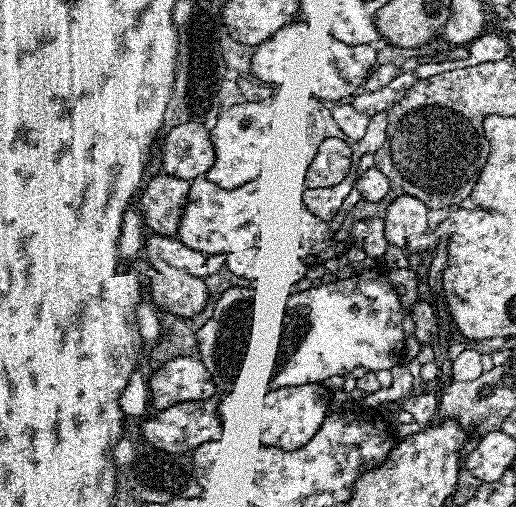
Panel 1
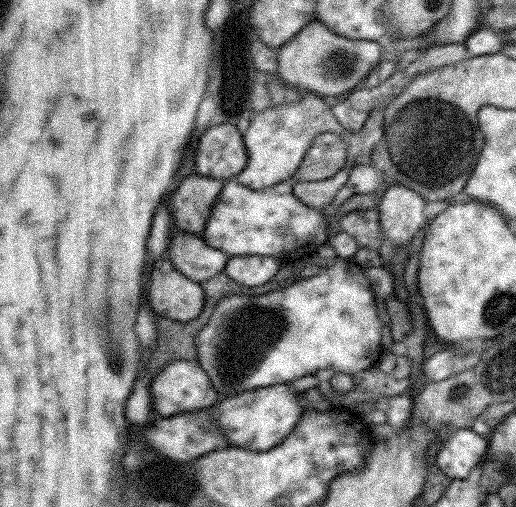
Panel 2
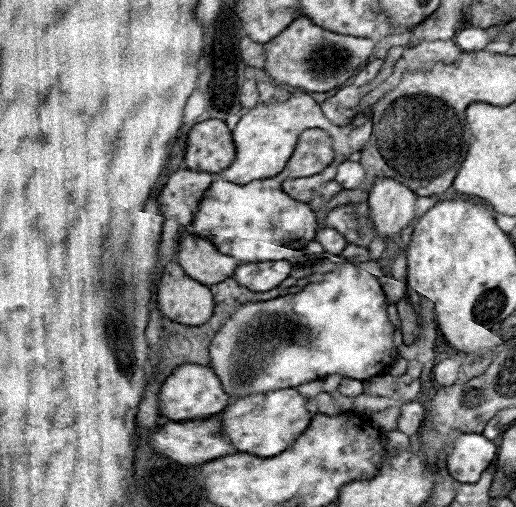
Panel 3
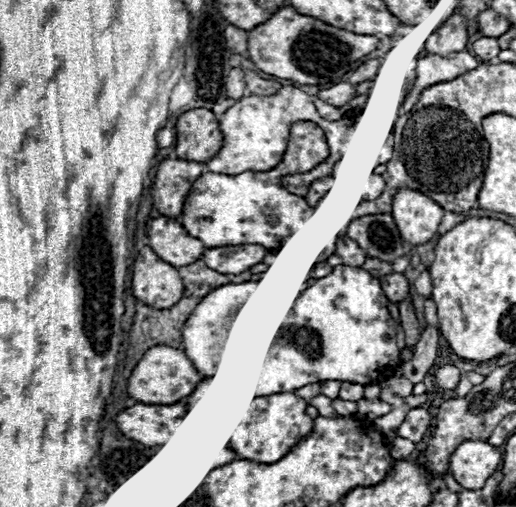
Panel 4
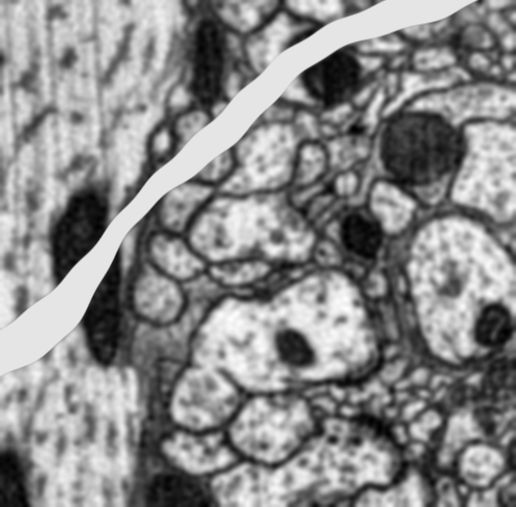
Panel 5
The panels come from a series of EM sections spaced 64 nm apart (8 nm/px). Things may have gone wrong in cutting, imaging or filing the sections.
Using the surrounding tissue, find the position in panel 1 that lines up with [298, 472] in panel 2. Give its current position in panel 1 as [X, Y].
[321, 472]

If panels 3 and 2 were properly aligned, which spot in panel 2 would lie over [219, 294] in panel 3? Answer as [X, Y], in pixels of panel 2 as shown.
[208, 289]

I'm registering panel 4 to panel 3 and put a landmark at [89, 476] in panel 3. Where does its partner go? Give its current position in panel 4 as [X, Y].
[55, 455]

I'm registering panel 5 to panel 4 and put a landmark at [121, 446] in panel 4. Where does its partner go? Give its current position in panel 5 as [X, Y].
[170, 475]

